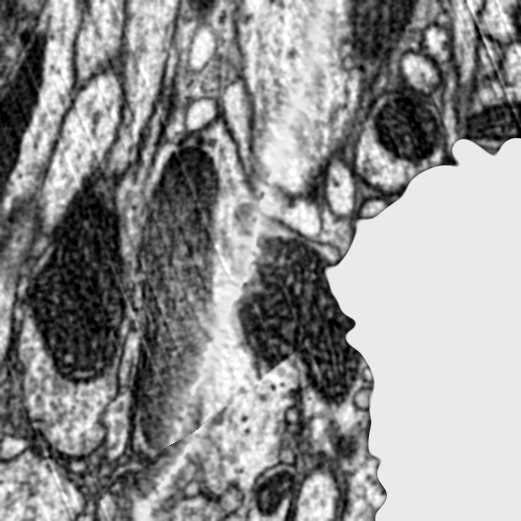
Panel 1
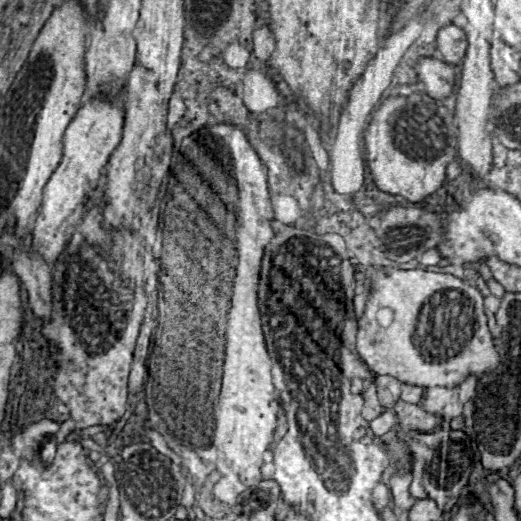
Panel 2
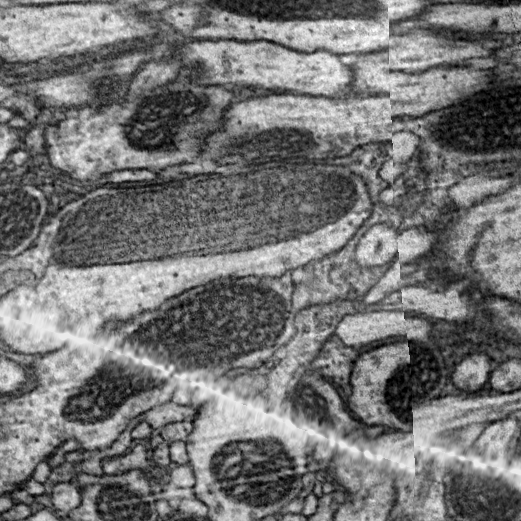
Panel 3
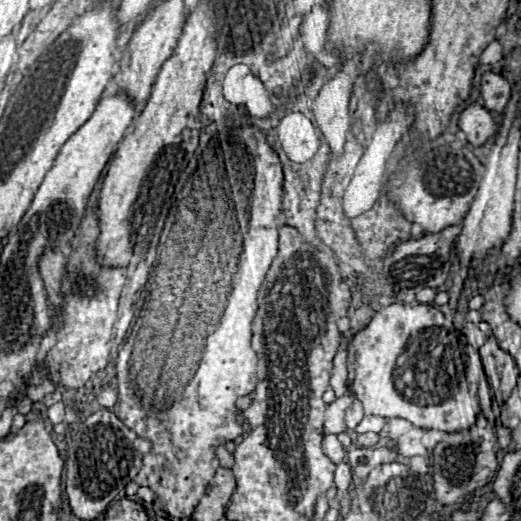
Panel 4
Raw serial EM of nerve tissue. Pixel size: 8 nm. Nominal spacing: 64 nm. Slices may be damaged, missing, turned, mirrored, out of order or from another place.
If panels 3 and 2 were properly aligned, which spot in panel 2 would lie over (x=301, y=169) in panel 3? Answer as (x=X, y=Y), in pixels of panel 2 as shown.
(x=177, y=186)

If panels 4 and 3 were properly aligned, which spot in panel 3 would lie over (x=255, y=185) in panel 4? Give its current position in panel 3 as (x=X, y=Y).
(x=315, y=231)

